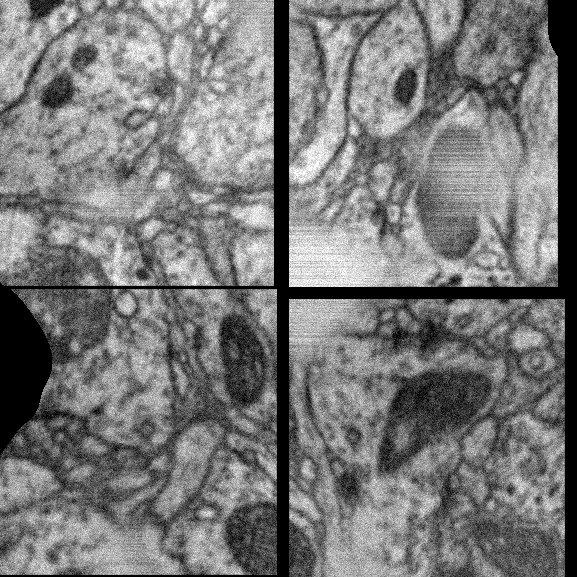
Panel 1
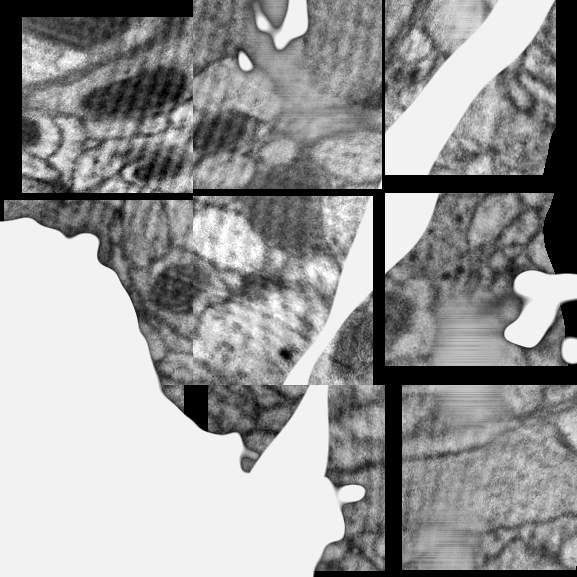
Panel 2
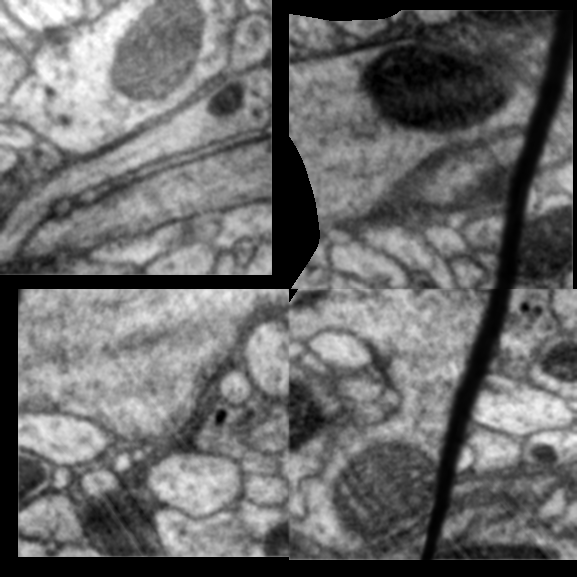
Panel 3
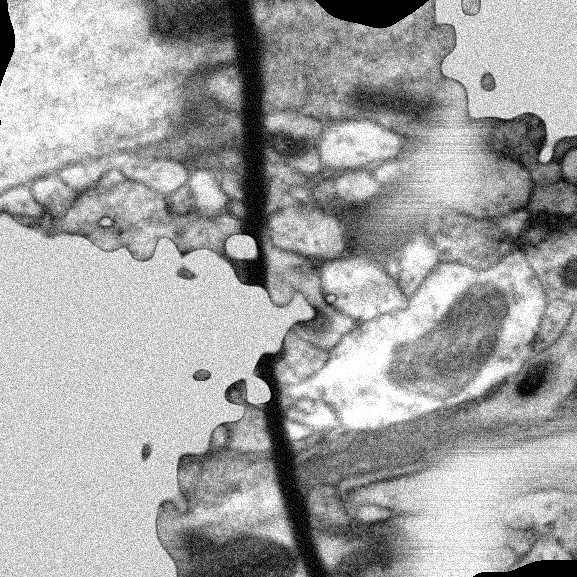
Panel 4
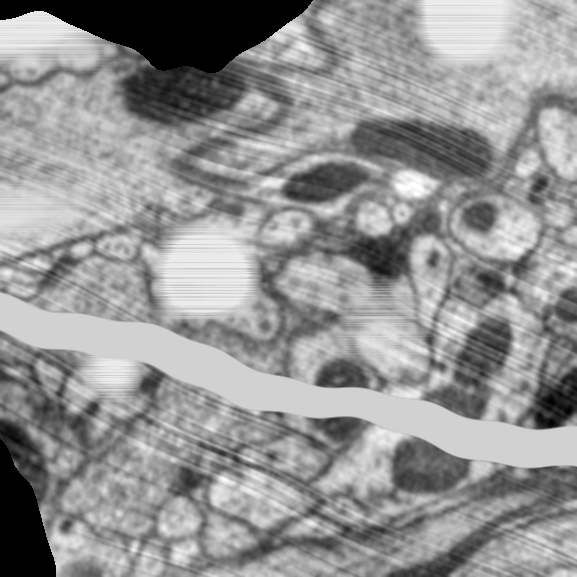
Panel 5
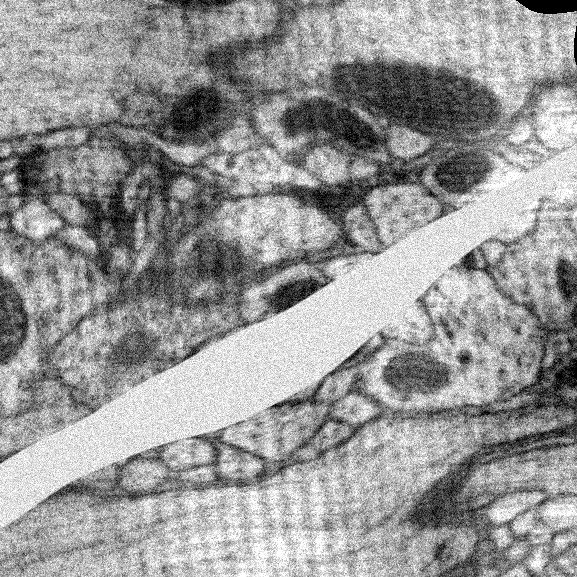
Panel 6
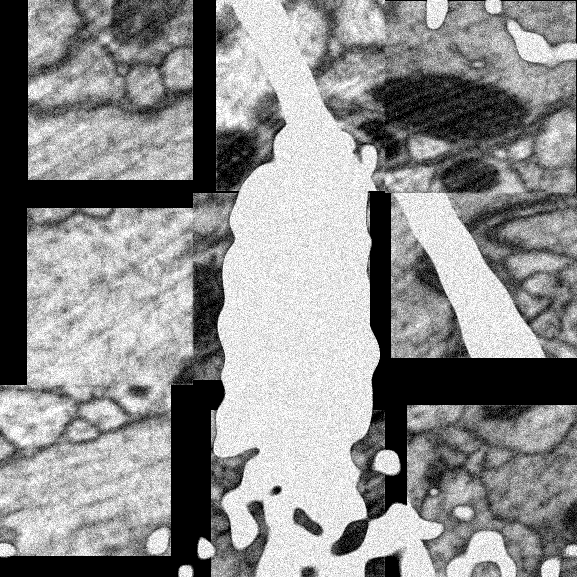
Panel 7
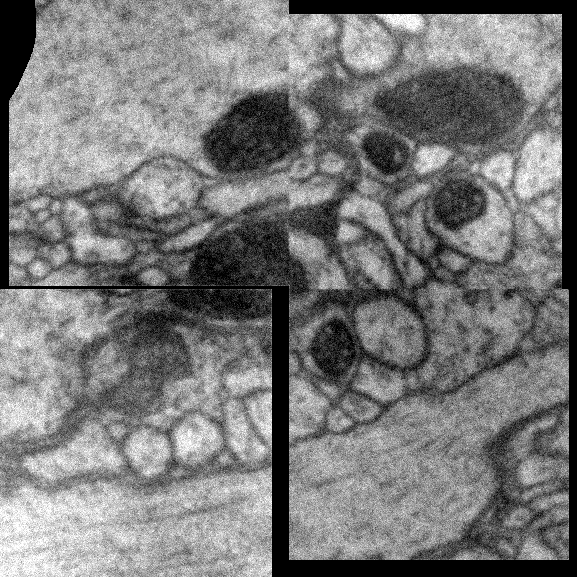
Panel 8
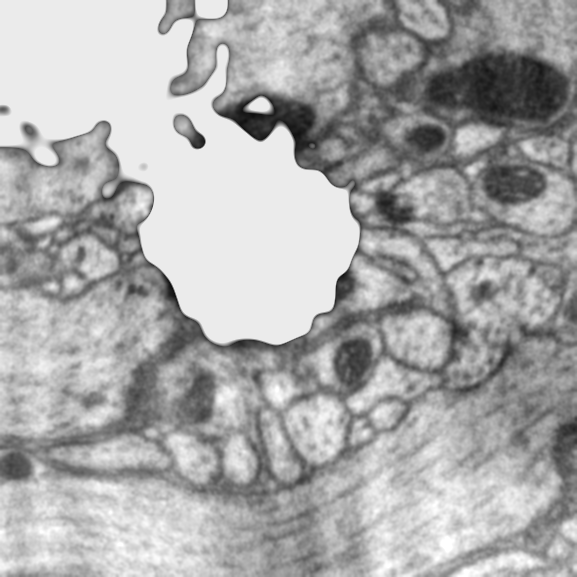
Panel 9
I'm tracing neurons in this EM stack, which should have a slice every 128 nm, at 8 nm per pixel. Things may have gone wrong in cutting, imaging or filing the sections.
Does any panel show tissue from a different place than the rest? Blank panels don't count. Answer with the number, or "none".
1

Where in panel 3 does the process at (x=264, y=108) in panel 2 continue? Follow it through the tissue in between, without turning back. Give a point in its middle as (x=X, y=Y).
(x=65, y=440)

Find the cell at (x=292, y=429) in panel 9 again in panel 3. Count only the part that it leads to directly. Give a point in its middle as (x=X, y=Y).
(x=515, y=407)

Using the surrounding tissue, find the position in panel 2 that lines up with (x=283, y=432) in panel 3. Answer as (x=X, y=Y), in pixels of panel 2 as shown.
(x=487, y=126)

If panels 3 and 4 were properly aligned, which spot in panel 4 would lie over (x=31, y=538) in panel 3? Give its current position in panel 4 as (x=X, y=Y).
(x=286, y=241)

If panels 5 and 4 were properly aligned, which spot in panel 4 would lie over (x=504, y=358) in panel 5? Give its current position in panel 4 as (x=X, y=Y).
(x=505, y=321)

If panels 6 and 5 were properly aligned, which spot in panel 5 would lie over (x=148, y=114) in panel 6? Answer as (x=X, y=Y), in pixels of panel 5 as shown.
(x=169, y=221)

